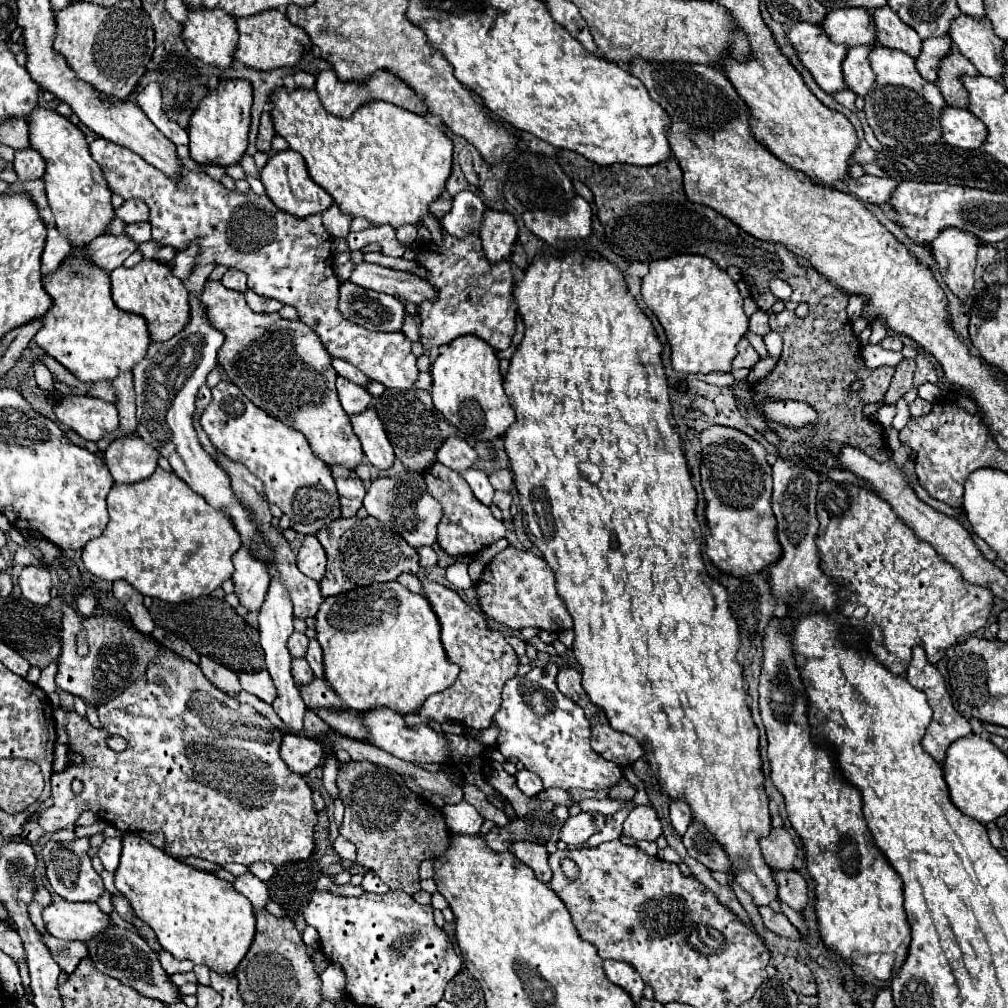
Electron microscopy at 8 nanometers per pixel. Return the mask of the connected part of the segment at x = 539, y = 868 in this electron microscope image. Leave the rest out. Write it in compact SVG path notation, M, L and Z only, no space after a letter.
M518 841L514 843L514 847L510 847L510 851L522 863L526 863L542 883L548 883L552 879L552 869L548 867L548 851L544 845L530 843L530 841Z

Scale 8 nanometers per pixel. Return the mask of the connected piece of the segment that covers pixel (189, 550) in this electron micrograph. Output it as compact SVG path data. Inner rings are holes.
M156 469L156 473L144 481L120 485L114 483L108 493L108 513L110 521L104 533L98 539L92 539L82 549L84 567L108 581L124 579L138 593L146 597L158 597L166 603L182 603L200 595L210 595L218 589L226 579L232 577L234 565L232 555L240 549L240 539L234 527L230 527L230 519L220 511L214 511L198 493L190 491L178 475L168 473L164 469Z

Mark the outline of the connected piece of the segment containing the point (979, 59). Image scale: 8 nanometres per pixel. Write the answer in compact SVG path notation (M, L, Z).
M958 15L950 21L948 35L956 49L974 63L980 75L1002 81L1004 59L998 49L1004 47L1004 41L994 35L992 23L986 17L974 19L970 15Z

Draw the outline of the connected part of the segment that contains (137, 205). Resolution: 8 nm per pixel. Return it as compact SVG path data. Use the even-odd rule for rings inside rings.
M142 199L124 201L124 205L116 211L116 217L120 217L124 223L148 221L148 219L150 219L148 215L150 215L150 209L146 207L146 203L142 203Z

